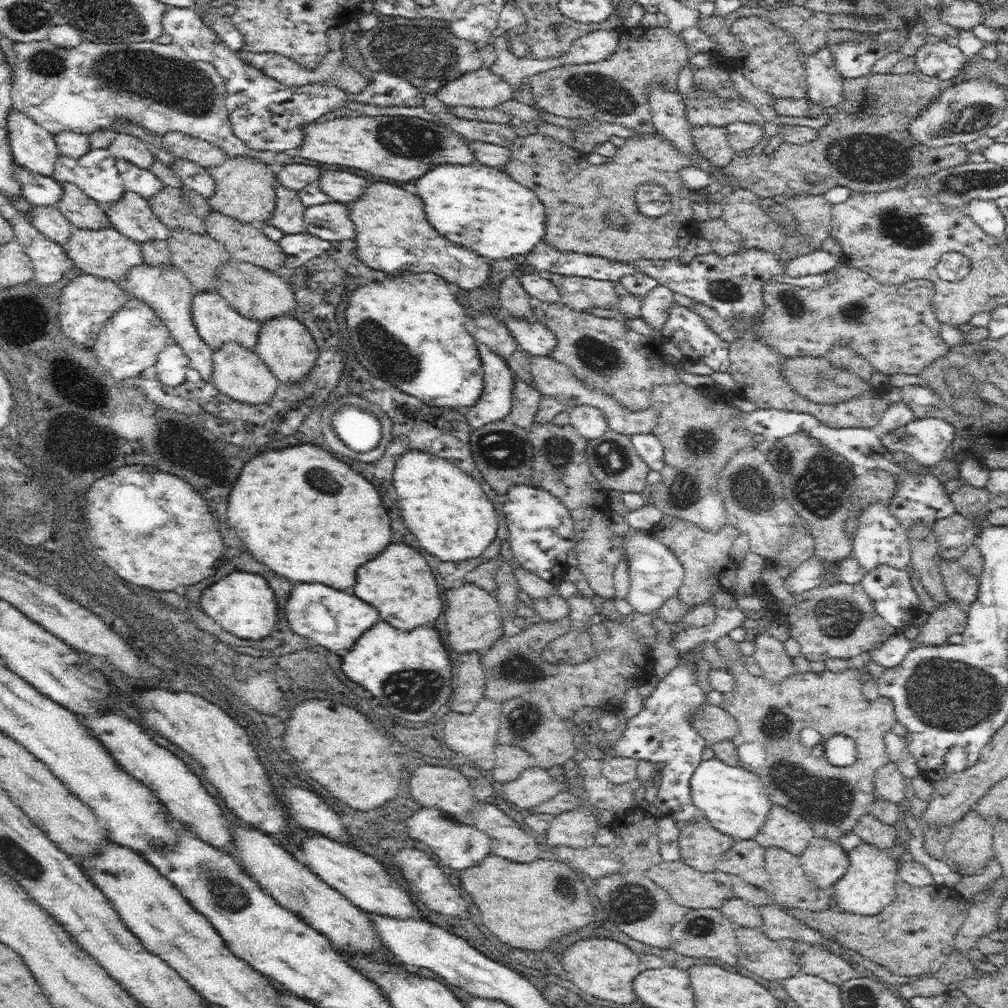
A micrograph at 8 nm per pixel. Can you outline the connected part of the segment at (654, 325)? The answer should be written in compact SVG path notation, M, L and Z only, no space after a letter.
M657 284L649 290L642 300L641 314L642 322L646 324L646 328L654 330L660 334L666 314L663 310L669 305L675 303L673 291L661 284Z

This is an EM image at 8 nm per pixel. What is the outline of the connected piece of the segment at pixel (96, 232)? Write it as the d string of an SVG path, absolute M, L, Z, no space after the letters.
M73 225L67 236L67 254L72 258L73 264L84 273L94 276L112 279L121 282L125 270L133 264L142 260L139 242L124 236L112 225L102 225L98 228L86 228Z

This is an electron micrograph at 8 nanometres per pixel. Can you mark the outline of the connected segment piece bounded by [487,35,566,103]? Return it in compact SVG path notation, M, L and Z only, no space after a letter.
M503 35L497 36L492 43L496 60L487 68L492 76L507 83L510 99L522 103L522 88L532 76L564 65L565 55L550 58L518 58L509 53L507 40Z

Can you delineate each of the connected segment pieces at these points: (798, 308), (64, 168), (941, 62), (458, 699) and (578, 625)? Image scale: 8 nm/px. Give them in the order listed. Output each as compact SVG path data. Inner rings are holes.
M840 259L839 263L834 265L830 270L826 270L820 274L825 277L825 283L823 285L798 285L787 283L774 277L768 277L762 281L759 286L759 298L761 298L761 309L755 314L757 317L730 317L726 318L730 322L730 328L732 332L738 336L738 338L750 339L754 342L761 342L770 348L773 348L781 356L796 356L796 355L824 355L825 352L836 343L846 343L853 349L859 351L860 356L866 357L871 363L874 371L880 373L893 375L896 373L904 374L918 374L919 370L922 370L923 366L926 366L930 361L933 361L936 357L942 356L947 352L951 346L942 340L939 335L940 329L938 315L936 315L936 308L934 308L934 296L935 288L934 283L926 281L925 279L912 279L905 280L901 283L894 284L882 284L875 278L872 278L869 274L848 265L843 259Z
M88 148L82 156L71 157L59 154L53 162L53 178L60 182L77 184L90 198L102 204L119 197L124 190L116 171L115 156L107 148Z
M928 35L922 39L924 44L918 46L914 55L917 68L930 76L941 79L956 76L966 62L966 57L958 47Z
M470 652L466 662L458 664L458 673L454 676L454 689L450 695L450 710L456 714L470 714L476 703L483 698L483 674L479 655Z
M577 595L568 599L567 604L571 629L561 634L544 650L544 662L556 665L598 660L598 650L590 626L590 620L598 613L598 609L592 600Z

